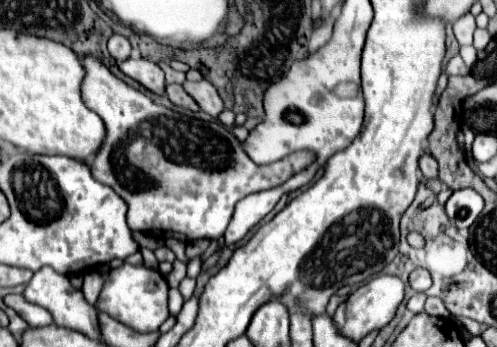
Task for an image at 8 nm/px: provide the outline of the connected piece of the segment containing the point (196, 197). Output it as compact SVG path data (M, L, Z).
M82 56L82 62L84 62L84 68L86 68L86 76L84 76L84 84L82 84L82 100L84 100L84 104L86 104L90 110L94 110L94 112L104 120L106 132L108 132L108 134L106 134L106 140L104 140L104 144L102 144L102 148L100 148L100 152L94 156L92 174L94 174L94 178L100 180L102 184L108 184L122 200L126 200L126 204L128 204L128 226L130 226L132 230L136 230L136 232L154 232L158 238L164 238L164 236L160 236L160 234L166 234L166 236L168 236L168 232L174 234L174 236L176 236L176 234L182 234L180 238L184 238L184 240L188 240L188 242L190 242L190 240L200 240L200 238L208 238L208 240L222 238L222 236L224 236L224 230L226 230L226 226L228 226L228 222L230 222L230 218L232 218L232 214L234 214L234 206L236 206L244 196L254 194L254 192L262 192L262 190L268 190L268 188L274 188L274 186L282 184L282 182L288 180L296 170L306 168L306 166L312 162L312 158L314 158L310 152L296 152L296 154L292 154L292 156L288 156L288 158L284 158L284 160L280 160L280 162L274 162L274 164L268 164L268 166L258 166L258 164L254 164L254 162L250 160L250 156L246 156L246 152L242 150L242 144L238 142L238 138L236 138L236 136L230 132L230 128L226 128L220 120L204 122L204 120L196 120L196 118L178 114L178 112L174 112L174 110L170 110L170 108L164 108L164 106L152 102L152 100L150 100L146 94L142 94L140 90L136 90L136 88L128 86L126 82L122 82L120 78L116 78L102 62L94 60L92 56Z

